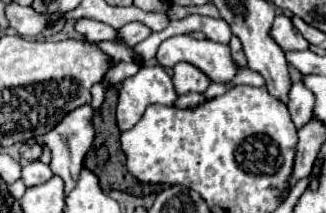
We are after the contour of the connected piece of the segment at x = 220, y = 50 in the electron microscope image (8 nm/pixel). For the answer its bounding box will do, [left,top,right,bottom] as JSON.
[157,35,239,83]

